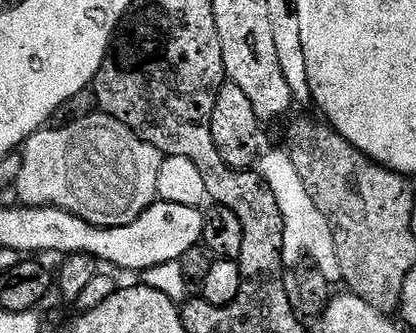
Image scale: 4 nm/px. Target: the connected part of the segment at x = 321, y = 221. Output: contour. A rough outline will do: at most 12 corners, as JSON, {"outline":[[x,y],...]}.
{"outline":[[289,151],[256,171],[280,206],[282,263],[341,281],[336,242]]}

